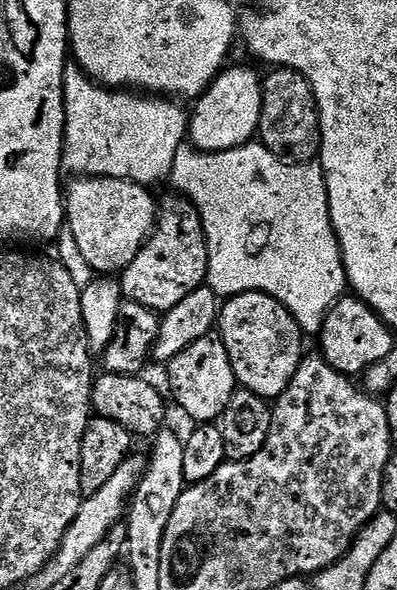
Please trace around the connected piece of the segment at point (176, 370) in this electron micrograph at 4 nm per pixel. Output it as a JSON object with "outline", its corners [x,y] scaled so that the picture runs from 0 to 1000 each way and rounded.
{"outline":[[[547,569],[491,576],[491,583],[461,590],[451,603],[421,615],[421,627],[438,678],[456,686],[458,698],[471,707],[489,708],[489,717],[496,719],[544,717],[602,659],[582,610],[572,603],[572,590]]]}

